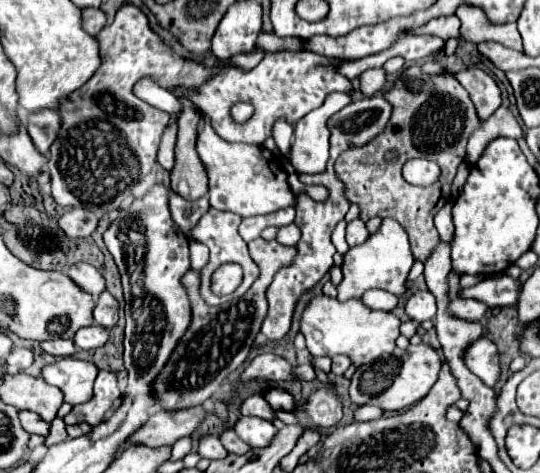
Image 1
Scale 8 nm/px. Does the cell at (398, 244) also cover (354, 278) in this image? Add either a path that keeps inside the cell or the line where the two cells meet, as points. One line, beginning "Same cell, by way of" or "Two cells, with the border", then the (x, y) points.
Same cell, by way of (380, 265)

